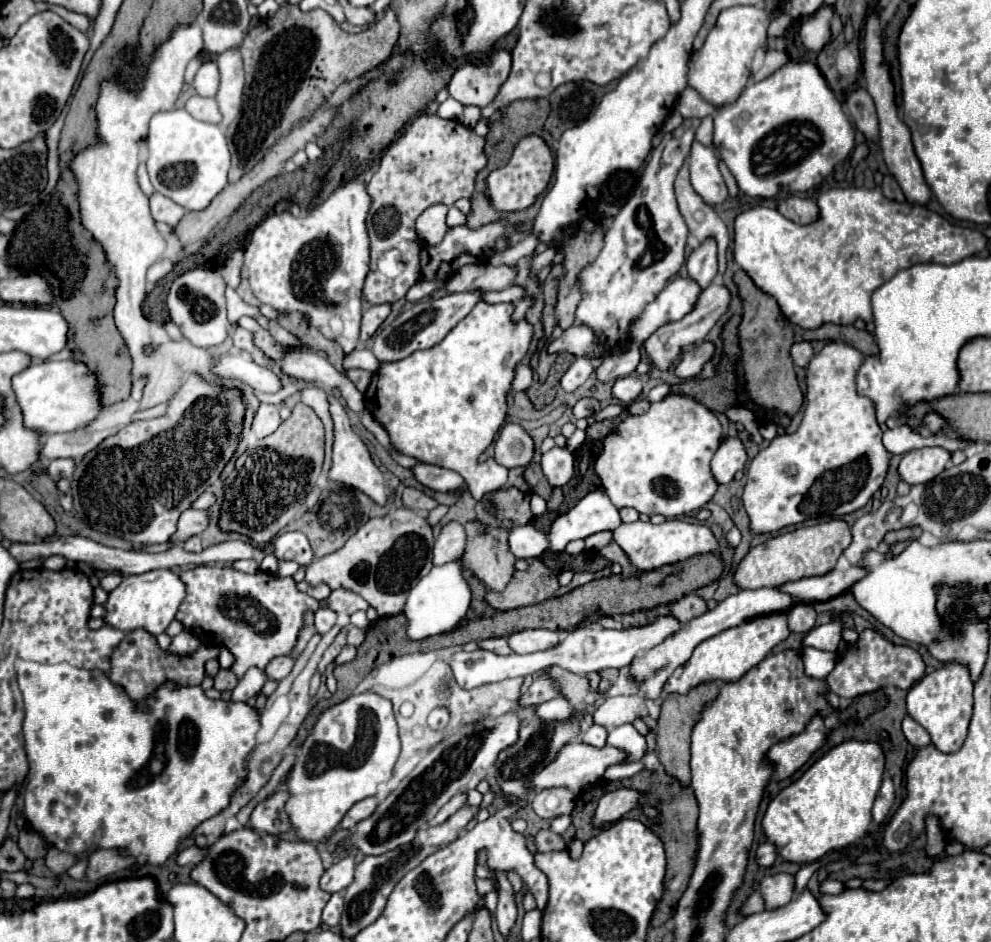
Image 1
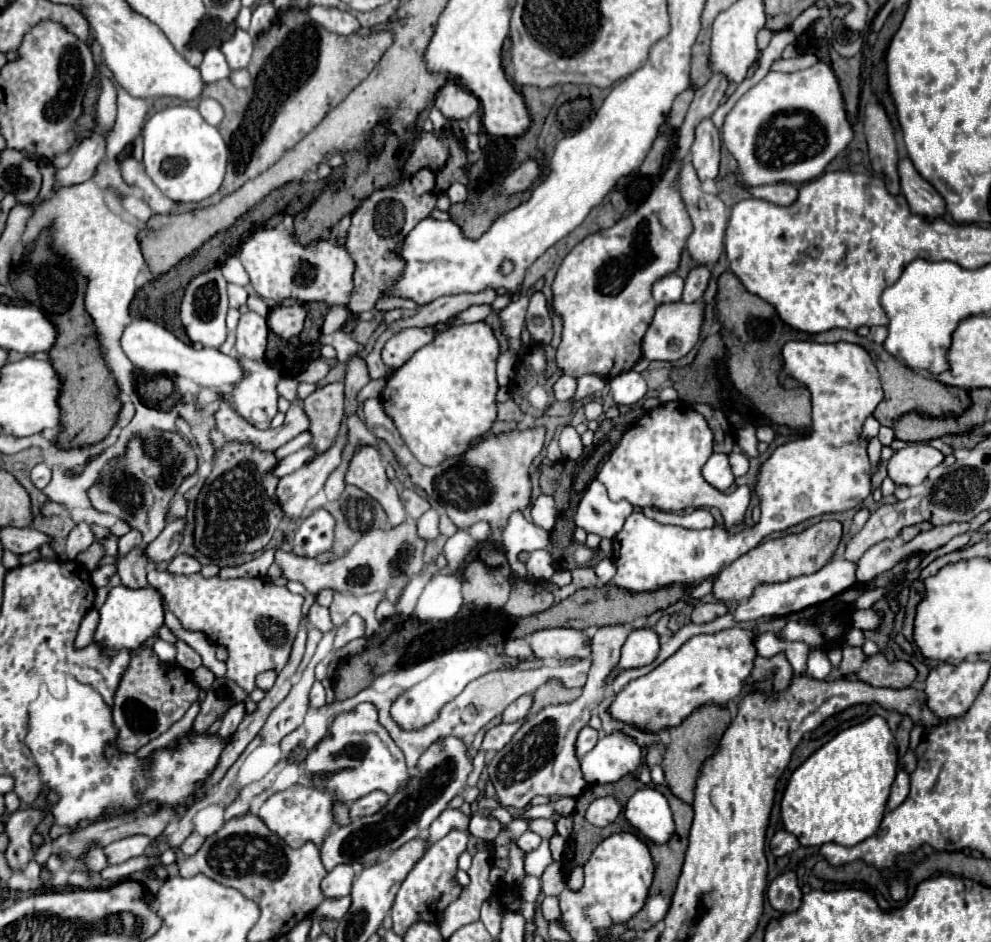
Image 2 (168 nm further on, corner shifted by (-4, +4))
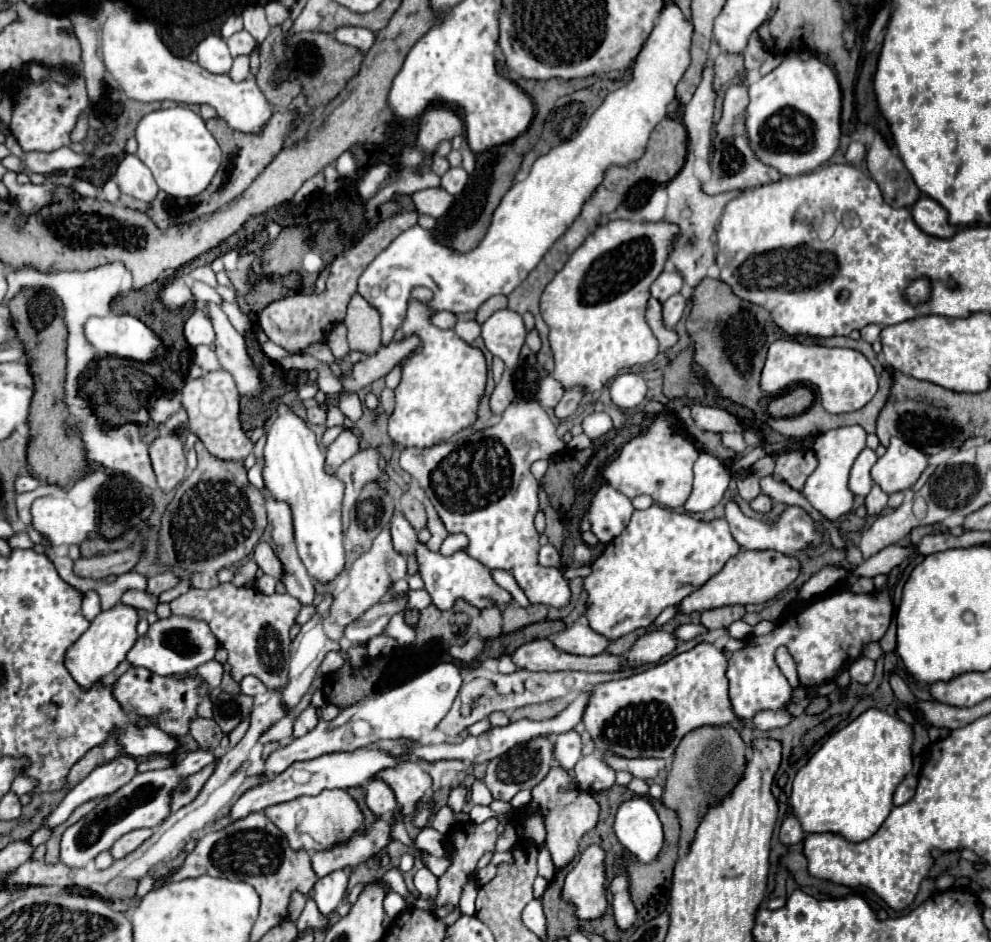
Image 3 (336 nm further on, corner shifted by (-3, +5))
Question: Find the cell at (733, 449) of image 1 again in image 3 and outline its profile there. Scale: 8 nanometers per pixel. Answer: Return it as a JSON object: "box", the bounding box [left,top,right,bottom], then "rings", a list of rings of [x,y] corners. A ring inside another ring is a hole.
{"box":[684,453,730,513],"rings":[[[700,453],[694,463],[694,489],[684,503],[684,509],[688,513],[700,513],[716,507],[722,501],[728,483],[730,473],[722,461],[710,453]]]}

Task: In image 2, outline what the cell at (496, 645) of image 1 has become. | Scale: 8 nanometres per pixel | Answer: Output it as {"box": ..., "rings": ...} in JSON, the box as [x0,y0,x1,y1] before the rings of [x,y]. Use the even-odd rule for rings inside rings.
{"box":[503,638,535,660],"rings":[[[515,638],[515,640],[507,640],[503,644],[503,652],[507,656],[515,656],[515,658],[521,658],[521,660],[535,660],[529,644],[525,638]]]}

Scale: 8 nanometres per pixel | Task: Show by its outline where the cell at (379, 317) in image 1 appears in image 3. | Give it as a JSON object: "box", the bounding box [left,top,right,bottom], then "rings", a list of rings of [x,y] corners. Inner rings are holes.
{"box":[328,323,350,359],"rings":[[[340,323],[340,325],[336,325],[332,329],[332,333],[328,335],[328,347],[330,347],[330,351],[332,351],[332,355],[336,359],[342,359],[342,357],[346,357],[350,353],[348,343],[346,343],[346,327],[344,327],[344,323]]]}

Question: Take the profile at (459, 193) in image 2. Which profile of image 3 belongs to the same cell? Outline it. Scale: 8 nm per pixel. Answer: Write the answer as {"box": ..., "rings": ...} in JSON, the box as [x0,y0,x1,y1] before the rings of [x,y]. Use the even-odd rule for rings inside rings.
{"box":[442,167,468,195],"rings":[[[450,167],[448,173],[442,177],[442,187],[452,193],[452,195],[458,195],[468,183],[468,173],[462,169],[462,167]]]}

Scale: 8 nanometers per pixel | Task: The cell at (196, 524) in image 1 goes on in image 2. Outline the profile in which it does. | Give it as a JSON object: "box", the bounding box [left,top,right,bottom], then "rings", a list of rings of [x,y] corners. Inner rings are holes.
{"box":[147,518,185,562],"rings":[[[185,518],[171,520],[165,526],[165,530],[149,544],[147,548],[149,560],[155,560],[155,562],[171,560],[179,550],[179,544],[183,540],[183,530],[185,530]]]}

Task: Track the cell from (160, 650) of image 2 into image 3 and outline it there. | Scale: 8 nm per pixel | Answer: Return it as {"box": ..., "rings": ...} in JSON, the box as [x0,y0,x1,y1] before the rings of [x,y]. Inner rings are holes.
{"box":[126,615,218,677],"rings":[[[170,615],[168,619],[158,619],[150,625],[146,635],[140,635],[134,647],[128,651],[126,661],[132,667],[146,667],[148,671],[170,677],[170,675],[190,675],[200,665],[214,659],[218,649],[218,639],[214,639],[214,633],[210,631],[206,621],[192,619],[192,617],[180,617]]]}

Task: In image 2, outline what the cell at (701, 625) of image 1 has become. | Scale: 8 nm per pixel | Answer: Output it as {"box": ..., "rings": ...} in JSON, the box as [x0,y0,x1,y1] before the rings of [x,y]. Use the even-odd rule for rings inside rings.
{"box":[733,558,855,622],"rings":[[[833,558],[829,564],[825,564],[819,572],[809,574],[809,576],[797,576],[787,582],[779,584],[759,584],[751,598],[741,600],[737,604],[737,610],[733,612],[735,622],[745,622],[745,620],[757,620],[763,616],[787,616],[793,612],[799,612],[803,608],[809,608],[813,604],[823,604],[843,590],[851,588],[855,584],[855,564],[847,560],[837,560]]]}

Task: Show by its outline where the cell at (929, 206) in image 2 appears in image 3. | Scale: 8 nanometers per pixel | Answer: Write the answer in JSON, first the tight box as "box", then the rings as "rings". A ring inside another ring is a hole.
{"box":[910,195,958,239],"rings":[[[926,195],[920,201],[916,201],[910,211],[912,211],[916,225],[928,235],[934,235],[934,237],[940,237],[940,239],[950,239],[952,235],[958,233],[958,229],[954,229],[948,223],[946,209]]]}

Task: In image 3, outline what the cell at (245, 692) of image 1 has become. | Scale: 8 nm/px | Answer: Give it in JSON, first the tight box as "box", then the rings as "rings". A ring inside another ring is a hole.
{"box":[60,749,214,867],"rings":[[[200,749],[188,753],[182,761],[168,769],[156,769],[156,771],[144,771],[136,773],[130,783],[120,787],[118,791],[102,797],[102,801],[80,821],[76,821],[72,827],[68,827],[62,835],[60,843],[60,861],[68,867],[86,867],[88,861],[92,861],[98,853],[110,849],[116,839],[120,839],[124,833],[140,827],[156,827],[162,823],[172,811],[170,811],[170,795],[178,783],[206,765],[214,761],[214,753],[210,749]]]}

